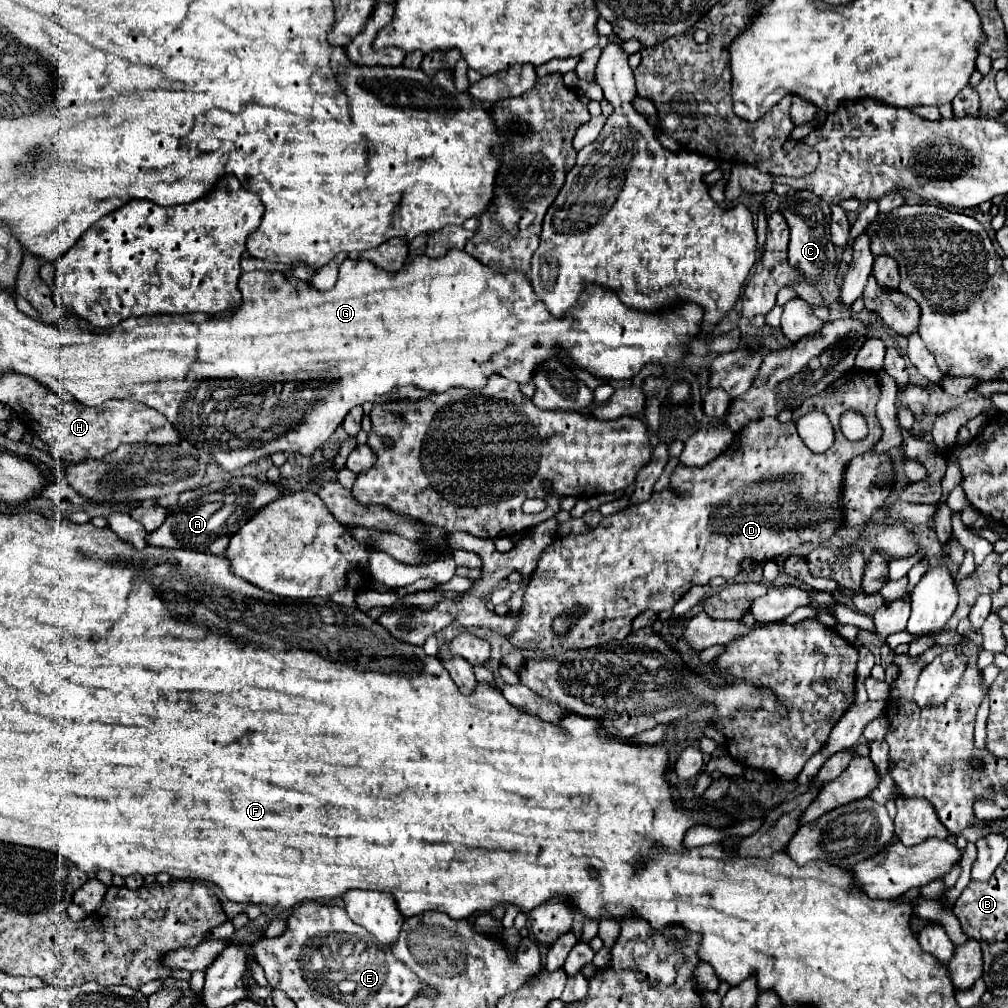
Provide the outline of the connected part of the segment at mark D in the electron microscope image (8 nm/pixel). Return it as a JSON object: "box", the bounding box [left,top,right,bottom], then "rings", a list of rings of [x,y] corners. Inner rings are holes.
{"box":[510,371,882,655],"rings":[[[862,371],[862,375],[842,375],[836,379],[836,383],[832,383],[832,387],[828,387],[828,391],[812,397],[812,405],[800,407],[798,415],[794,415],[790,421],[780,423],[776,417],[752,421],[748,427],[744,427],[744,431],[740,431],[740,435],[734,435],[734,441],[722,455],[704,467],[688,467],[678,463],[670,477],[672,487],[654,491],[648,501],[616,511],[614,515],[604,517],[596,527],[588,527],[584,519],[568,519],[558,523],[554,543],[544,549],[544,555],[540,555],[540,563],[530,577],[522,601],[520,621],[510,637],[510,643],[522,651],[562,655],[566,651],[588,649],[600,643],[606,645],[610,641],[622,641],[632,631],[632,621],[638,613],[668,611],[690,587],[708,585],[708,581],[718,575],[726,581],[732,581],[738,575],[738,565],[744,557],[764,563],[806,543],[824,545],[844,527],[840,491],[848,461],[870,451],[882,437],[882,427],[878,431],[878,419],[874,413],[878,399],[878,375],[868,375],[866,371]],[[810,409],[822,409],[830,417],[836,433],[834,445],[824,453],[812,453],[796,433],[796,419]],[[846,409],[858,409],[866,417],[870,429],[866,439],[852,443],[842,435],[840,415]],[[674,489],[690,491],[692,495],[682,499],[674,495]],[[576,607],[584,607],[588,613],[582,615],[566,635],[556,635],[552,631],[552,621],[558,617],[558,613],[568,613]]]}

